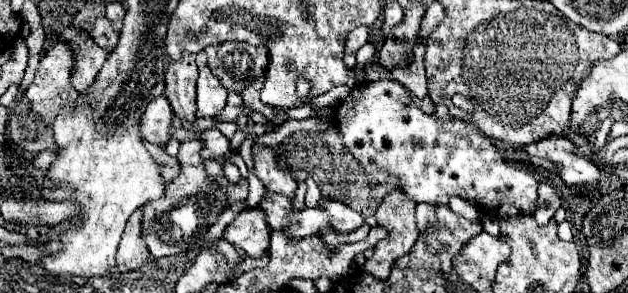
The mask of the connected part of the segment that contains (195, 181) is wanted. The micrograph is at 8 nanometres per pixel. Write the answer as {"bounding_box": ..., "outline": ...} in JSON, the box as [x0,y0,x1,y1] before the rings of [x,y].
{"bounding_box":[142,138,222,258],"outline":[[[194,138],[180,144],[178,160],[182,164],[180,176],[166,186],[164,198],[152,202],[144,208],[142,216],[142,238],[154,258],[174,256],[184,252],[186,248],[194,246],[198,236],[202,236],[222,214],[222,190],[220,186],[214,186],[212,178],[206,174],[200,150],[204,148],[204,142]]]}

